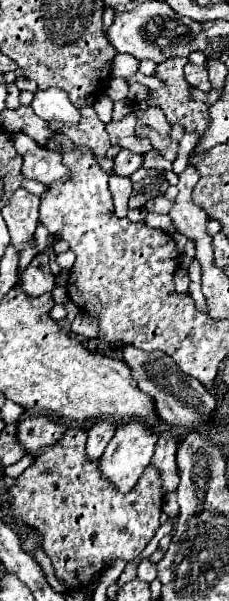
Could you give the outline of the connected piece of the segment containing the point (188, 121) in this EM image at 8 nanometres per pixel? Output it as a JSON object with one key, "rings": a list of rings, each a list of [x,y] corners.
{"rings":[[[175,56],[175,58],[167,58],[165,62],[157,64],[153,76],[157,76],[165,86],[161,90],[149,92],[147,100],[133,104],[133,110],[147,110],[151,106],[157,106],[157,108],[161,108],[165,112],[165,118],[167,118],[169,126],[181,126],[185,132],[195,132],[201,138],[205,134],[203,130],[207,130],[209,122],[211,122],[209,106],[205,102],[197,102],[197,100],[191,98],[191,84],[185,80],[185,74],[183,74],[183,68],[185,68],[187,62],[189,62],[187,58]]]}

